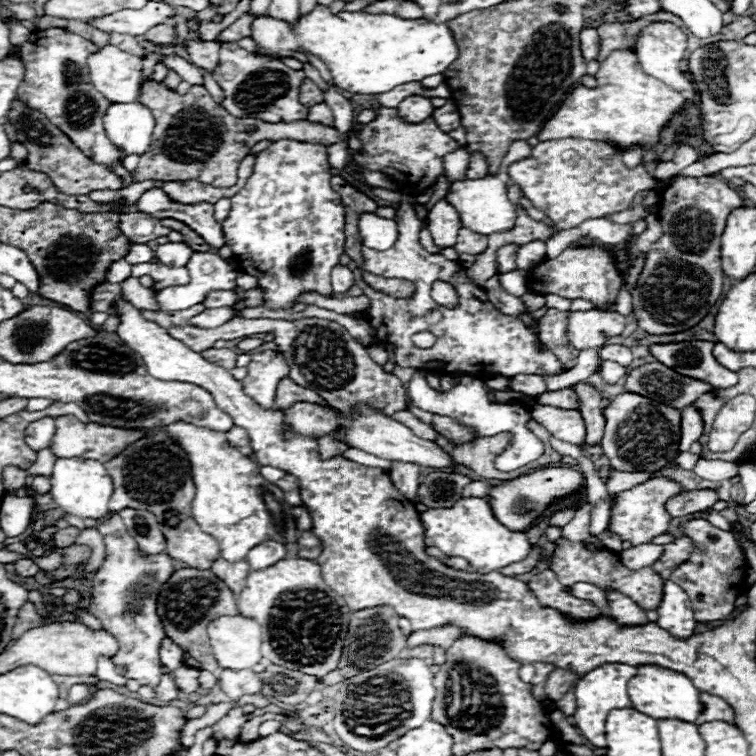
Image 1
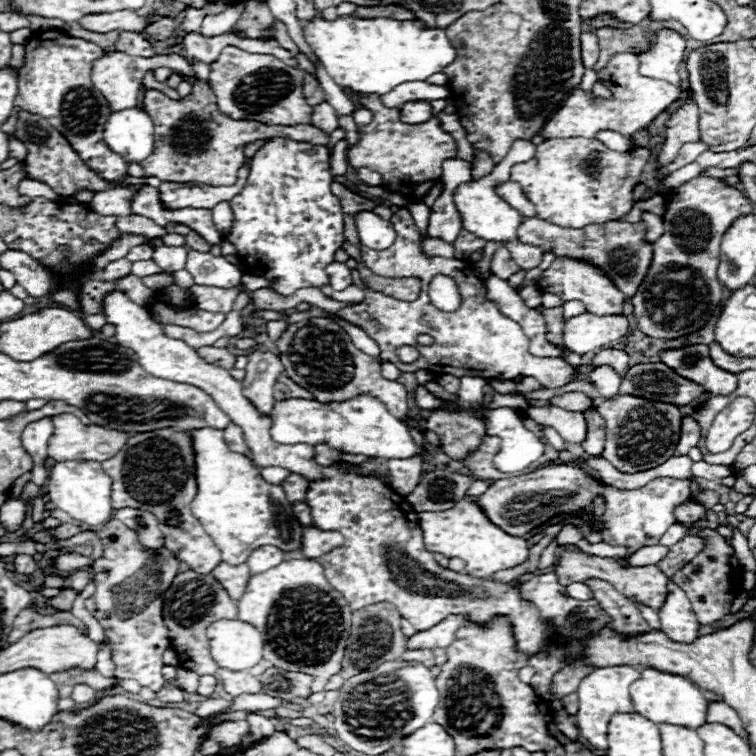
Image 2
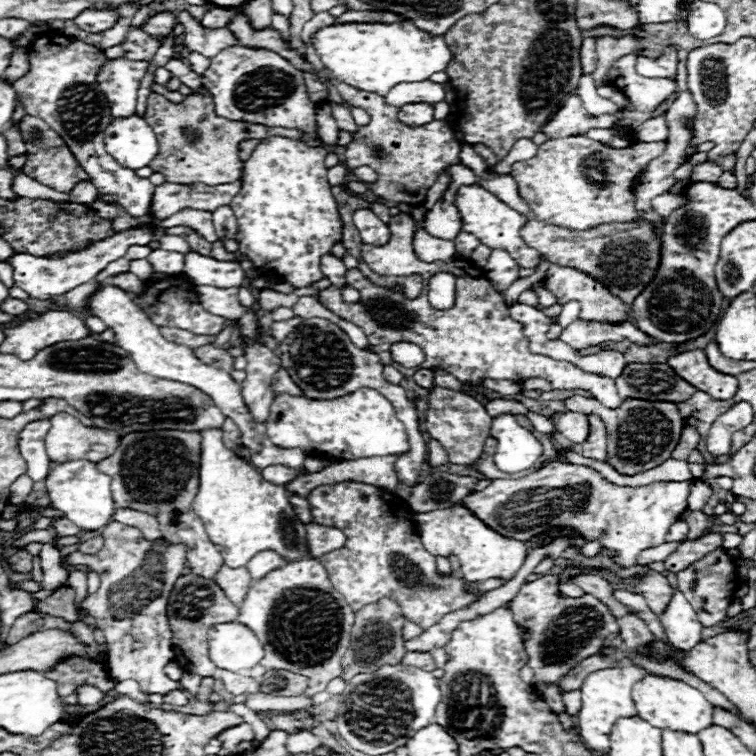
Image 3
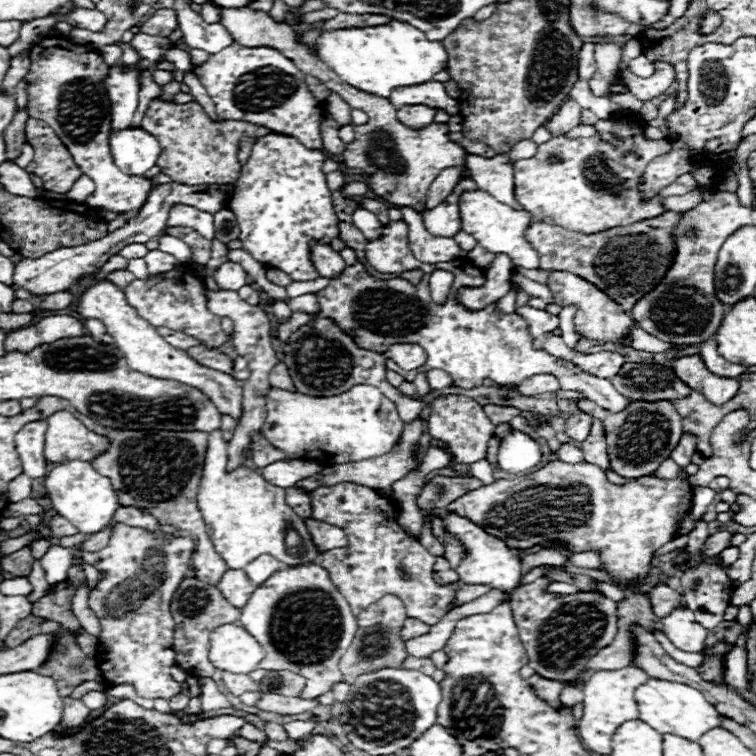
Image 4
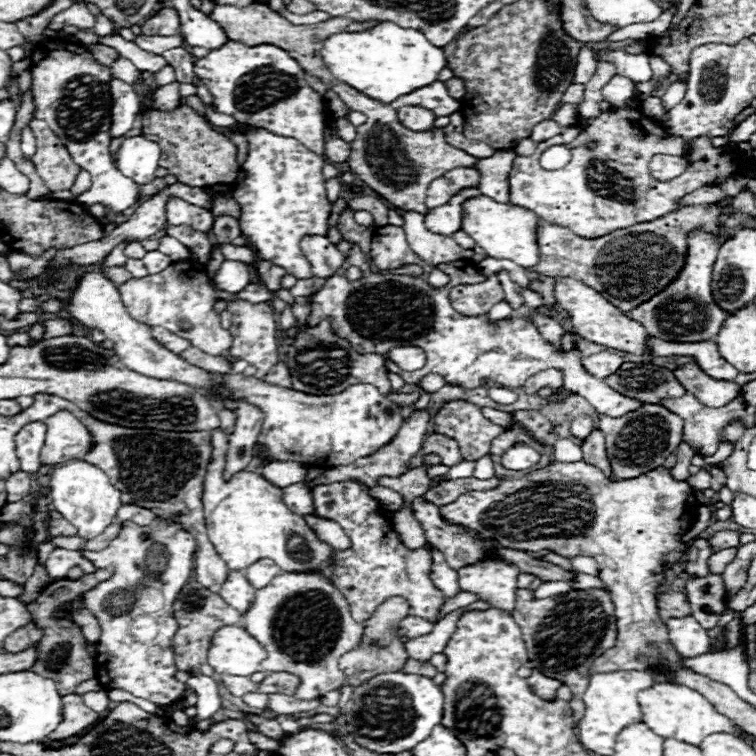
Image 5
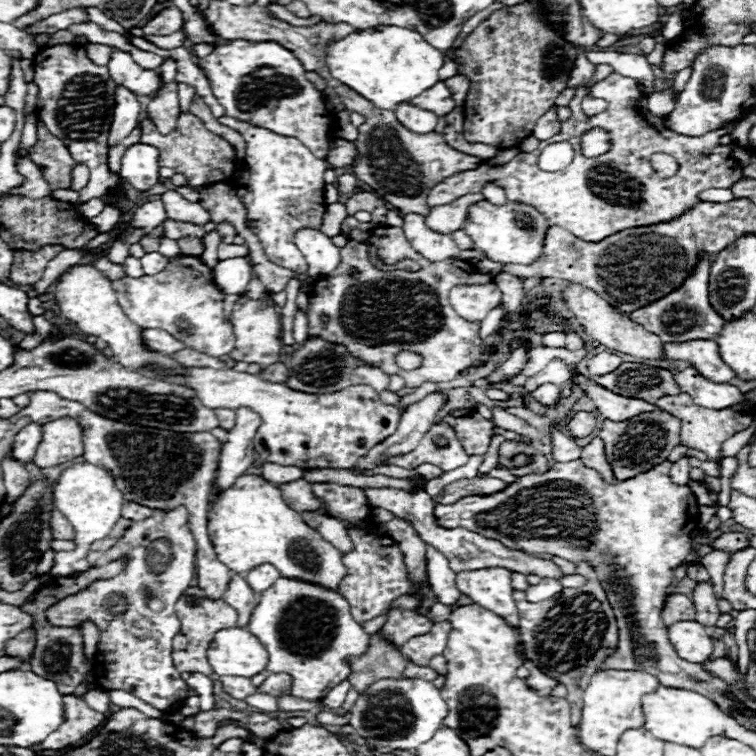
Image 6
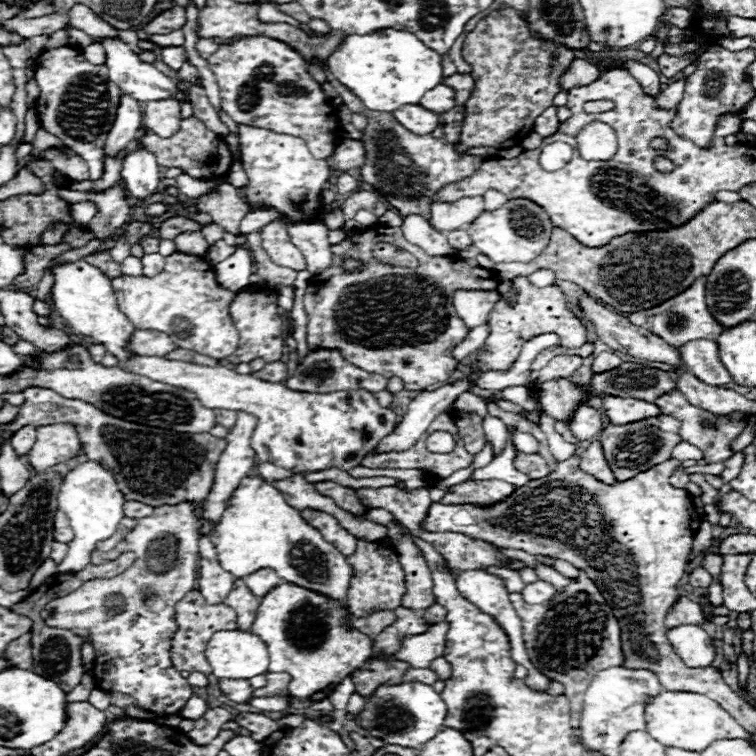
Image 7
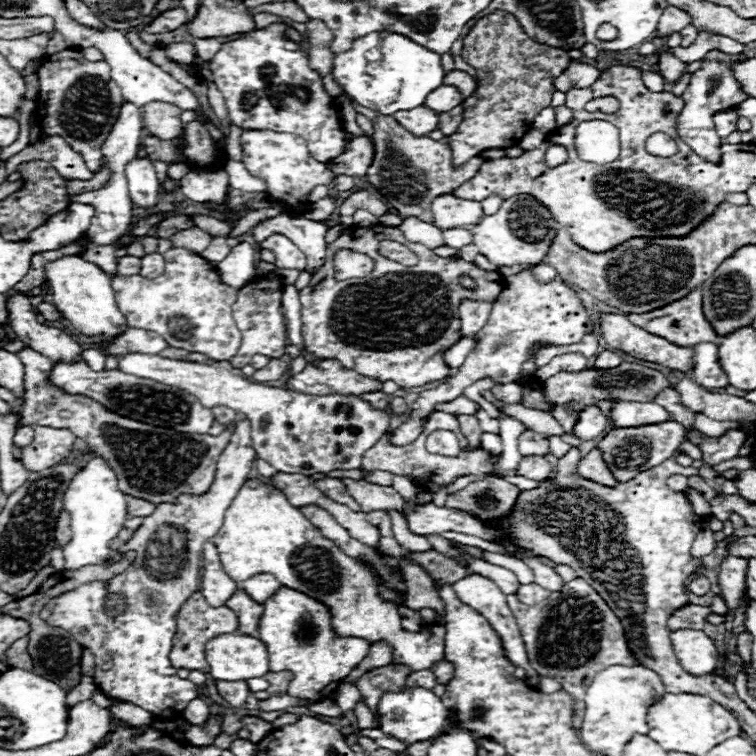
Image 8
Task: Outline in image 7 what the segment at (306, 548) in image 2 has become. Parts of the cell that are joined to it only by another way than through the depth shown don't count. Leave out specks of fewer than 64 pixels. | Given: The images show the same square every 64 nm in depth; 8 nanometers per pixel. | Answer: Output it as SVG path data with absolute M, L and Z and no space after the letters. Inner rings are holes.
M312 508L308 510L302 510L302 518L312 524L314 528L320 530L320 534L324 536L324 540L336 544L336 548L340 548L340 552L344 556L350 556L356 552L356 538L350 536L342 526L340 522L334 518L334 516L328 516L324 512L316 512Z

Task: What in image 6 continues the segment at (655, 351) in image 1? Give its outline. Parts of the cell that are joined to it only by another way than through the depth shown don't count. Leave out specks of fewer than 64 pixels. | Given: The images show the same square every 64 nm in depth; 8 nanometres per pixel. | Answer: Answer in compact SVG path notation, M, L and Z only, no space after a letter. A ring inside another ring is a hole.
M692 366L676 374L674 380L680 386L680 390L686 392L692 398L692 402L702 408L724 410L724 408L732 408L736 404L746 402L746 396L736 386L712 384L704 380Z

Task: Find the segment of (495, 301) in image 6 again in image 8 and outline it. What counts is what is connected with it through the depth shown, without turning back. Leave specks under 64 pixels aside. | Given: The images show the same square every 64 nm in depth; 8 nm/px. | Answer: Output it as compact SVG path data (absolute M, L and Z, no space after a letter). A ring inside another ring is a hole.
M464 300L460 304L460 320L462 320L462 336L460 338L476 334L486 324L490 310L492 310L490 302Z

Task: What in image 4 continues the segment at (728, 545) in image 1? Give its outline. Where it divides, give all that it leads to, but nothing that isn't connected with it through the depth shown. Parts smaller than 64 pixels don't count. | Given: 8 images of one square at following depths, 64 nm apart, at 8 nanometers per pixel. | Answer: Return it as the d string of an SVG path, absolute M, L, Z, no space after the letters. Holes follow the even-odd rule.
M706 558L700 568L684 570L682 594L696 614L696 620L704 628L714 628L722 622L724 610L730 606L730 594L734 590L724 568L718 568L714 558Z

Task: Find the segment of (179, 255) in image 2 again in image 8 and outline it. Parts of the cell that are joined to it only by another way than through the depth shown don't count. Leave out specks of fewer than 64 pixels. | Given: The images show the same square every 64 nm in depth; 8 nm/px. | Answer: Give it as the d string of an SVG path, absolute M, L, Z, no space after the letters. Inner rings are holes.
M154 252L154 254L146 254L142 258L142 268L140 268L140 276L144 278L156 278L164 272L164 258L162 254Z

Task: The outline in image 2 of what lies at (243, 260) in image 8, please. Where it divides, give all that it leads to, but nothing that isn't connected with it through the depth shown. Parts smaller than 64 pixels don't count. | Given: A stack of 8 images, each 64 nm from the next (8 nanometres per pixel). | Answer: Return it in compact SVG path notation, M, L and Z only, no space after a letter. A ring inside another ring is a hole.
M188 252L186 270L192 274L194 284L198 286L216 286L216 288L236 288L242 282L242 268L230 264L224 256L212 256L210 252Z

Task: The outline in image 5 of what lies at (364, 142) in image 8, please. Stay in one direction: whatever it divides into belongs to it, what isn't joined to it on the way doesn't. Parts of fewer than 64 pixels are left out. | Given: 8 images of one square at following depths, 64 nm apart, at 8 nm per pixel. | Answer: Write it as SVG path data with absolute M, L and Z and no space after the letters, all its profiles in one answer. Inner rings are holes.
M328 126L326 128L326 158L328 158L328 162L340 164L340 162L346 162L348 156L350 156L350 144L340 140L334 134L334 128Z

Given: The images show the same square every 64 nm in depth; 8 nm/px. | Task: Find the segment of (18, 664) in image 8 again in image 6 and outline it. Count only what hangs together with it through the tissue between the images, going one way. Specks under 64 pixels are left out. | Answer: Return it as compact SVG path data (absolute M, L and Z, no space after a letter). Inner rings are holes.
M28 628L28 630L20 632L16 638L8 640L8 644L6 644L6 656L12 656L12 658L22 658L22 660L24 660L24 664L30 664L34 644L36 644L34 628Z

